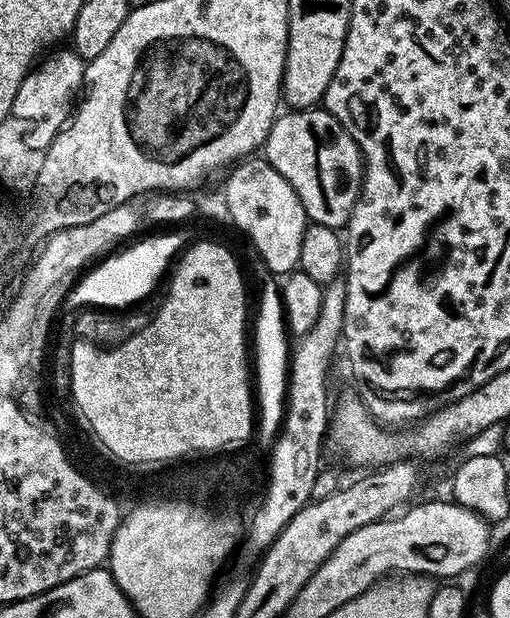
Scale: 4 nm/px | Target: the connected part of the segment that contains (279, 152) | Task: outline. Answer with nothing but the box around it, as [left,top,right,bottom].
[262,106,363,230]

